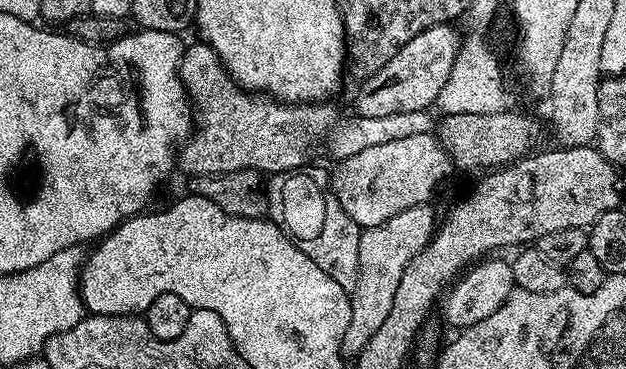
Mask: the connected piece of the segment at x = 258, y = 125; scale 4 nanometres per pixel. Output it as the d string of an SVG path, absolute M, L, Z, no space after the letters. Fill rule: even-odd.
M195 40L187 45L182 52L178 75L186 96L192 103L193 113L196 115L196 129L192 137L183 145L176 154L176 166L180 171L189 176L217 176L231 174L240 170L257 170L263 175L283 175L307 165L306 157L327 141L331 130L338 124L340 111L334 106L329 106L329 101L321 102L279 102L265 94L242 89L224 68L220 56L210 43Z

